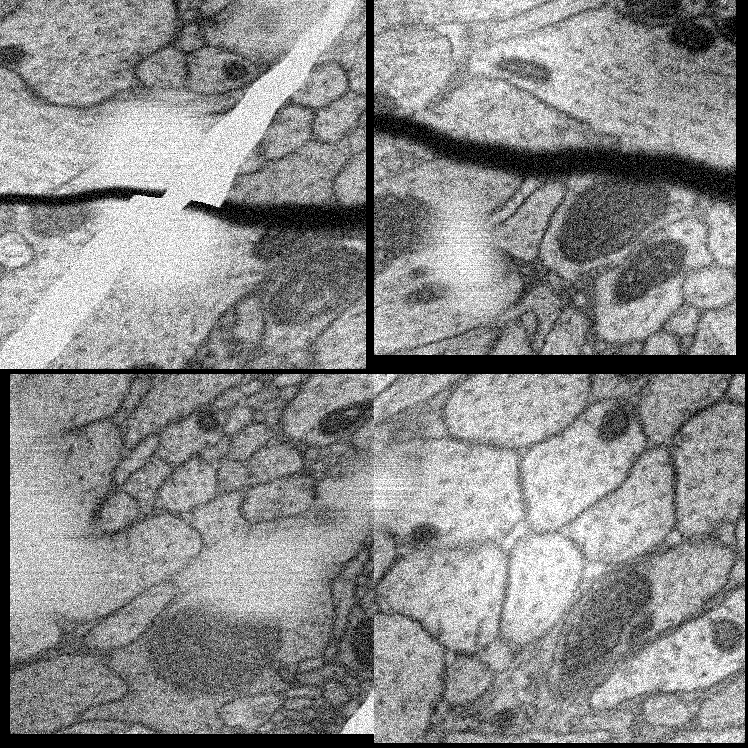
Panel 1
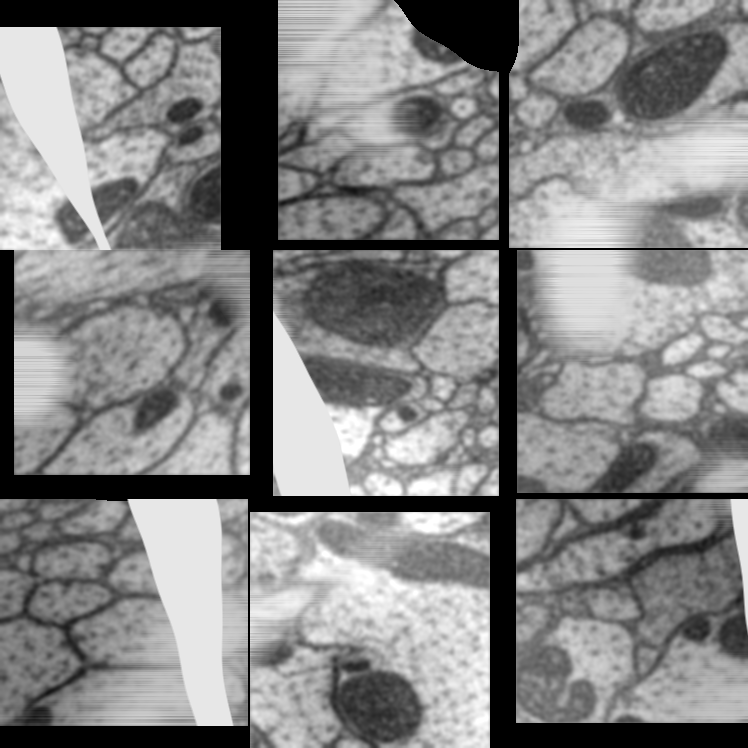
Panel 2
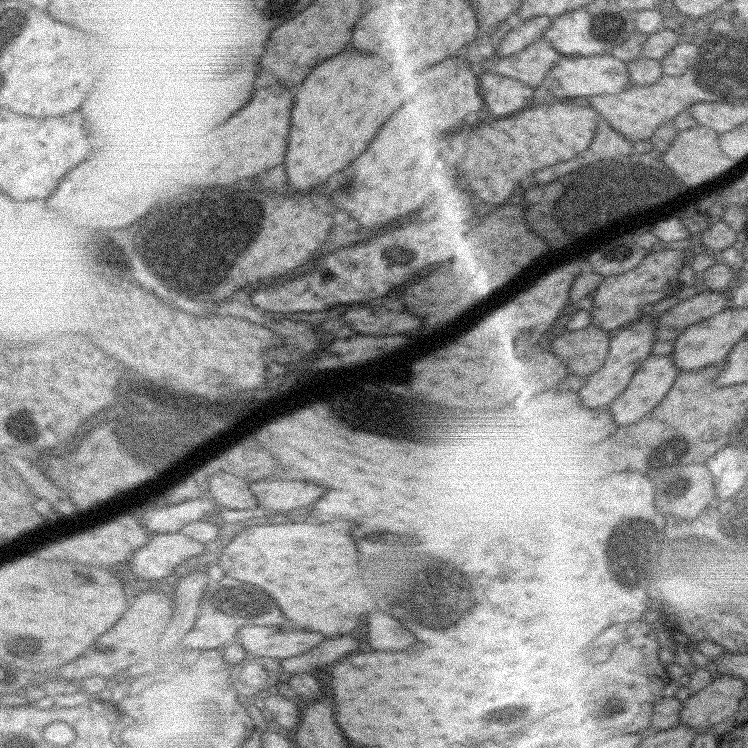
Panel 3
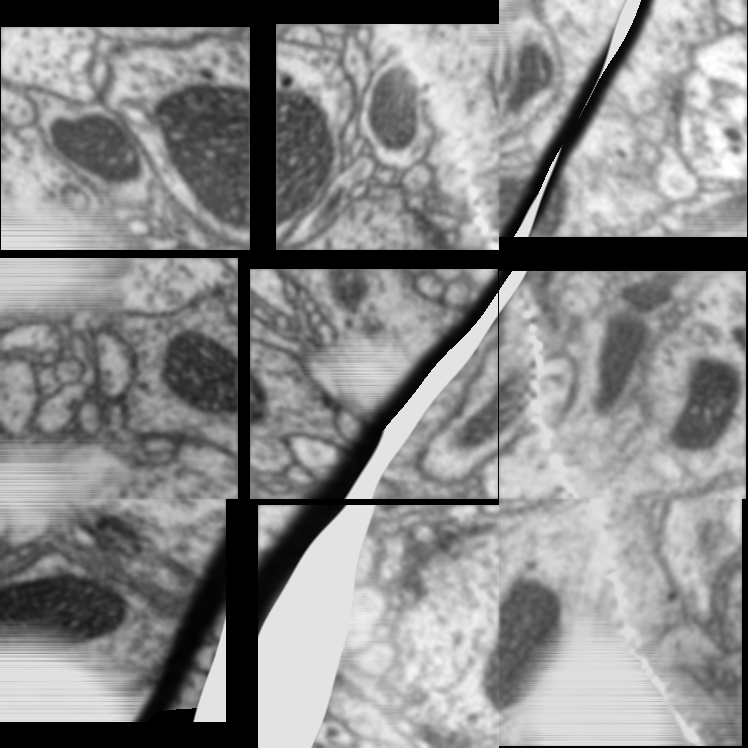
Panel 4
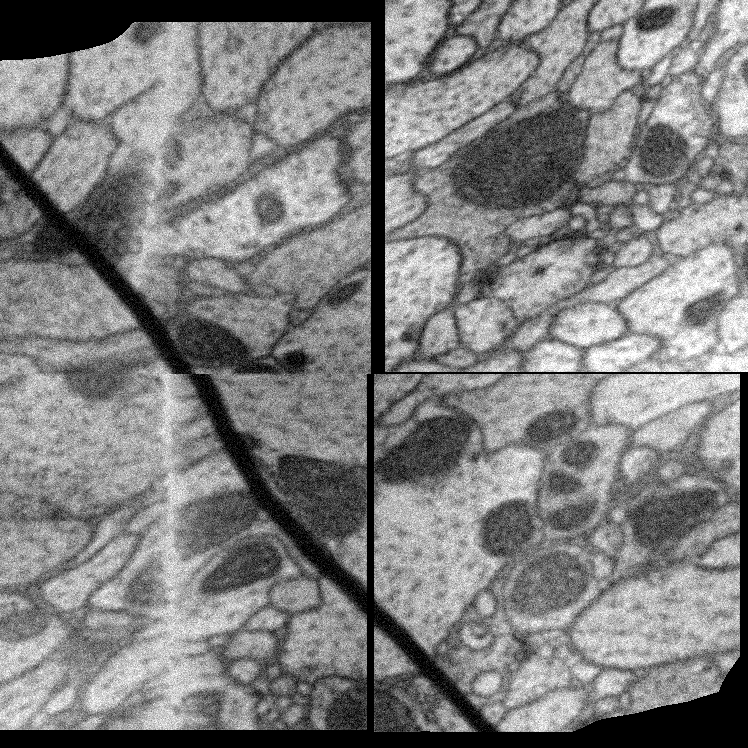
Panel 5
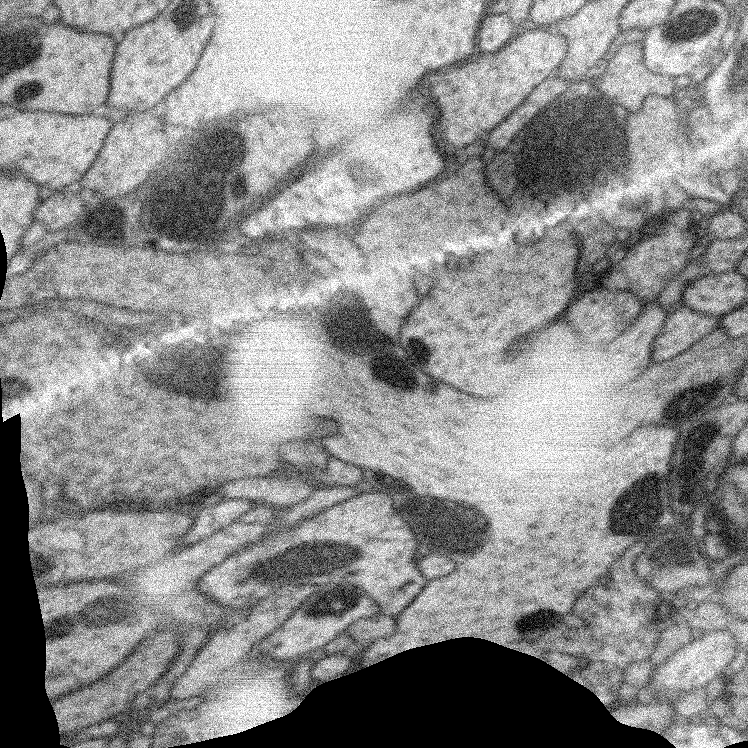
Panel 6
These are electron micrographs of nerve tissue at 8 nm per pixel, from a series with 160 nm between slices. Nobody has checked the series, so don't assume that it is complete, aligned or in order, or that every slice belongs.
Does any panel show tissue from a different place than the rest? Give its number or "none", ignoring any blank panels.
4

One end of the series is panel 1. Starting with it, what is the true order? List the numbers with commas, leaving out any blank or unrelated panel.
1, 5, 6, 3, 2

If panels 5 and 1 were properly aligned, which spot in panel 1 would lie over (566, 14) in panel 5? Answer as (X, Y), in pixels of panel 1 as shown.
(228, 497)

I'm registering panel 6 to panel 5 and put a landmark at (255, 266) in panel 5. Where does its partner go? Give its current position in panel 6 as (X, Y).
(352, 231)

